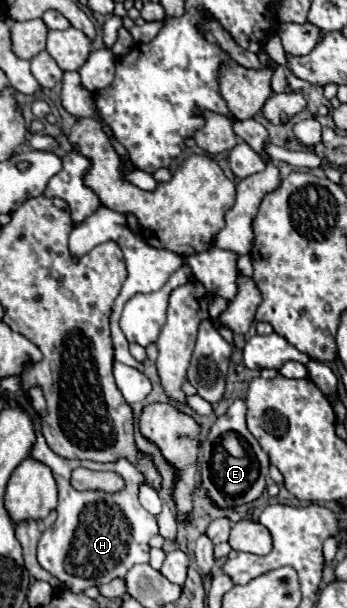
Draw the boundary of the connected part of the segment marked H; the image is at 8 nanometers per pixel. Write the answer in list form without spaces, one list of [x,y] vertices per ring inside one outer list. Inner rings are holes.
[[[36,430],[36,442],[32,444],[30,458],[48,466],[58,486],[58,518],[52,528],[42,532],[38,542],[38,562],[42,568],[60,578],[68,590],[84,592],[88,586],[102,586],[114,578],[122,578],[134,564],[150,560],[150,538],[158,534],[158,522],[148,514],[140,500],[138,488],[144,482],[142,474],[128,462],[118,460],[112,464],[98,464],[90,460],[68,460],[54,454],[40,430]],[[84,466],[88,470],[110,470],[122,476],[124,488],[120,492],[100,490],[76,490],[70,484],[74,468]]]

